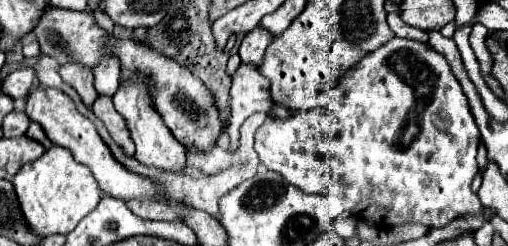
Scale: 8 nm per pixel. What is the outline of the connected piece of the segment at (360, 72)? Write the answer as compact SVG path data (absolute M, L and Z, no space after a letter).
M392 38L388 44L384 44L376 52L364 56L358 62L358 66L354 66L354 70L348 72L348 76L342 80L342 84L338 84L338 101L336 101L336 104L332 104L330 108L294 112L294 116L286 118L286 120L264 122L256 132L256 146L254 148L260 156L260 162L268 170L278 172L290 184L294 184L296 188L300 188L308 194L332 194L338 188L340 188L340 194L348 194L348 196L356 194L356 210L362 216L362 220L366 220L370 224L380 222L384 226L398 226L398 224L406 224L406 222L416 222L416 224L424 224L430 230L434 230L434 228L442 228L446 222L452 222L458 216L478 214L482 210L482 204L480 204L478 196L470 190L470 184L472 184L474 176L478 174L478 164L476 164L478 142L480 142L480 130L478 130L478 126L472 118L468 100L466 100L458 80L450 72L450 66L448 66L446 58L442 54L438 54L428 44L406 40L406 38Z

